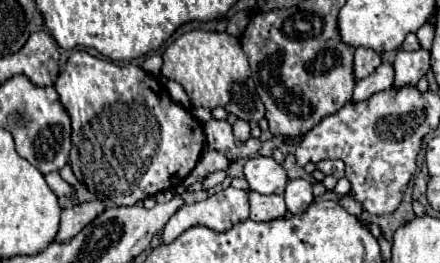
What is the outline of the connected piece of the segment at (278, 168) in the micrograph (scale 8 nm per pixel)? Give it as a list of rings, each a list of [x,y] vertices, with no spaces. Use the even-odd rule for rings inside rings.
[[[272,157],[248,159],[244,165],[244,177],[252,191],[264,195],[282,195],[288,183],[284,167]]]

